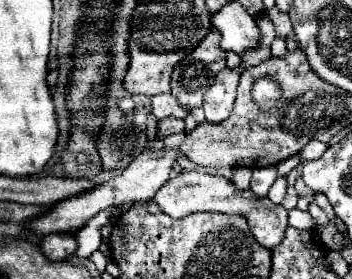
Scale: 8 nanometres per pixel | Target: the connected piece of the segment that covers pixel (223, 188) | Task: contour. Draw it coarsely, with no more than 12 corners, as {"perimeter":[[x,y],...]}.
{"perimeter":[[181,172],[153,198],[161,212],[241,214],[273,248],[287,210],[221,176]]}

